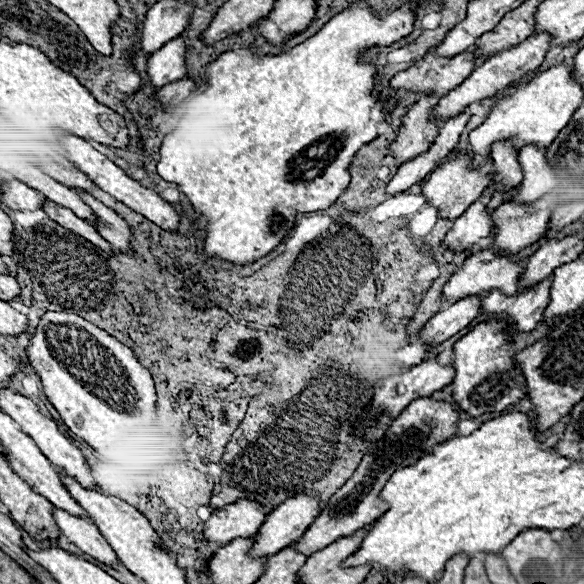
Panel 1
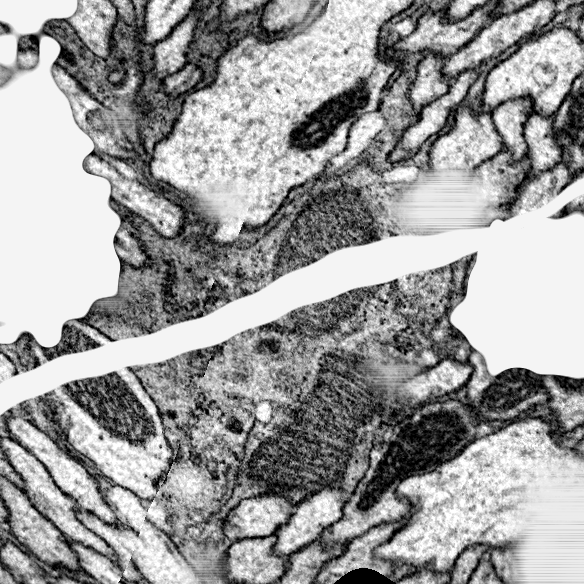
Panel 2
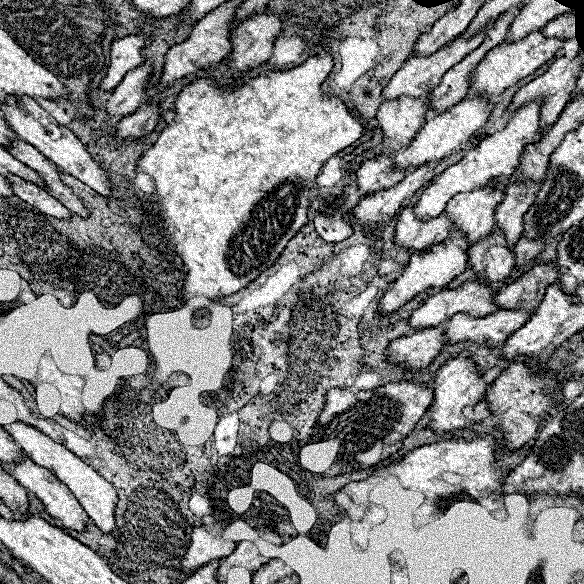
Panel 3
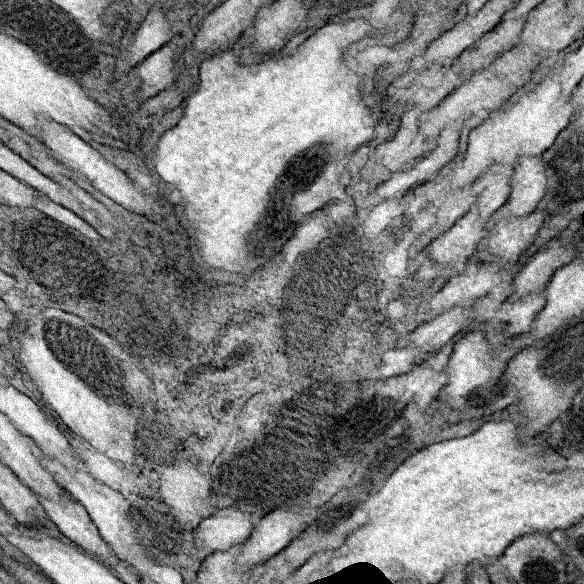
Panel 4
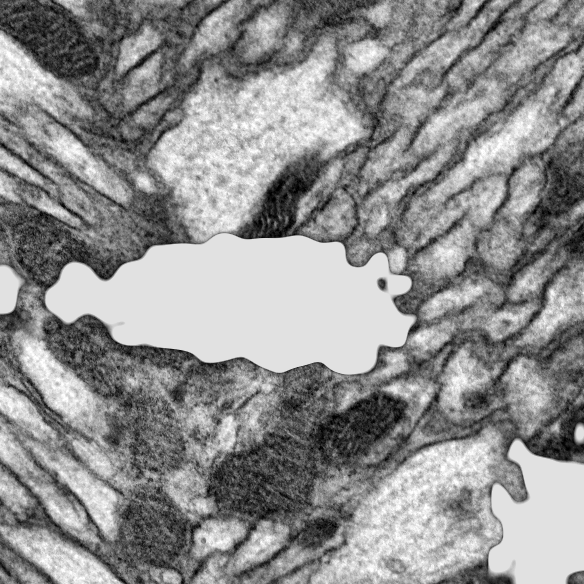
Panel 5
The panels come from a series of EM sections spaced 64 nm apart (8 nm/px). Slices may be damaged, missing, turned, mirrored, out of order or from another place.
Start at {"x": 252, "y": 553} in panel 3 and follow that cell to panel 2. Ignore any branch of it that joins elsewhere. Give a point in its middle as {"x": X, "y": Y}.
{"x": 312, "y": 517}

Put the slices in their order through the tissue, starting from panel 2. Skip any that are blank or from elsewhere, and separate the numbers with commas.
2, 1, 4, 5, 3

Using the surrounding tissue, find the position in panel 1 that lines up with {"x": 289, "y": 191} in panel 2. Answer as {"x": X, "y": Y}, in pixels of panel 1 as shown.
{"x": 293, "y": 217}

